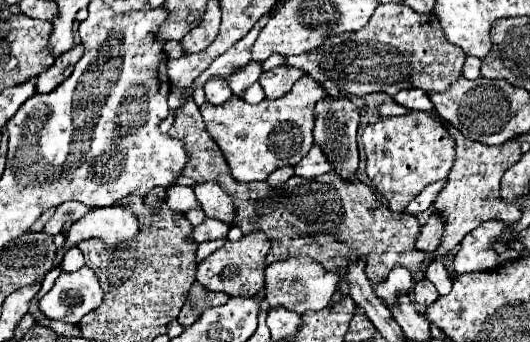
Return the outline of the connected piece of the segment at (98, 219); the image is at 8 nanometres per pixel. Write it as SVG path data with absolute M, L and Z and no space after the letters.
M103 207L103 209L91 209L83 219L73 223L73 227L67 231L65 247L61 247L55 255L55 265L61 265L65 251L77 247L85 239L103 239L109 247L115 243L123 243L127 239L133 239L137 235L139 223L135 215L125 207Z

